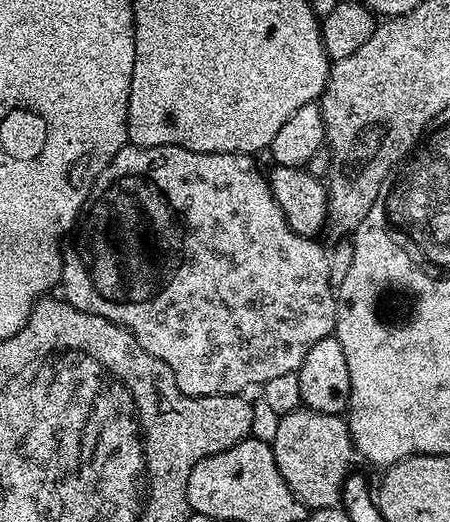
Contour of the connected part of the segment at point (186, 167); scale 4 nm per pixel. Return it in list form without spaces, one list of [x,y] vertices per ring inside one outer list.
[[[127,145],[112,157],[112,161],[96,177],[86,198],[81,216],[62,248],[61,294],[66,302],[76,309],[104,317],[127,327],[144,345],[146,354],[156,357],[176,377],[176,385],[186,395],[208,397],[209,395],[241,395],[249,392],[249,387],[272,380],[274,377],[297,372],[304,361],[308,349],[316,341],[329,339],[334,335],[336,325],[336,291],[329,281],[329,257],[327,248],[318,244],[317,238],[296,233],[288,225],[280,205],[276,205],[274,194],[270,192],[270,180],[258,172],[254,155],[236,153],[196,153],[176,145],[156,145],[155,147],[136,147]]]

